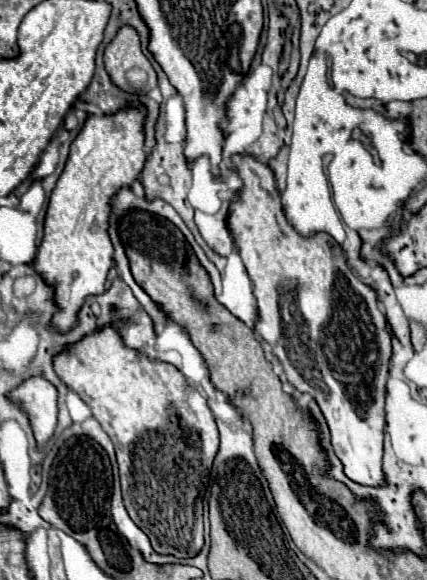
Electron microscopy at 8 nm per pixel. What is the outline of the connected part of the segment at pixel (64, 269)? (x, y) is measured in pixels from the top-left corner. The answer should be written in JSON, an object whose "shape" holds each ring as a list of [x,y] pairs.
{"shape":[[[130,108],[112,116],[88,116],[70,146],[66,166],[50,194],[44,236],[32,266],[54,288],[58,312],[52,316],[52,326],[60,334],[66,334],[78,324],[78,312],[88,296],[104,292],[114,254],[108,238],[110,196],[122,186],[130,186],[144,168],[148,158],[144,152],[144,114],[144,108]]]}

